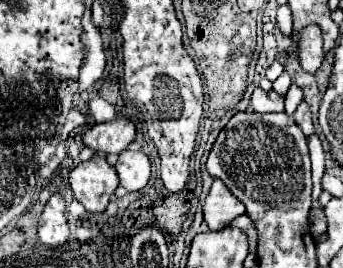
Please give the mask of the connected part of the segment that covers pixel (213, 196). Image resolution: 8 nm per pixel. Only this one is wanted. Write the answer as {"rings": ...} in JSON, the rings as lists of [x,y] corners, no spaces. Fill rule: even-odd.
{"rings":[[[215,180],[203,202],[203,216],[209,230],[223,230],[233,218],[241,216],[243,212],[245,206],[229,192],[221,180]]]}

